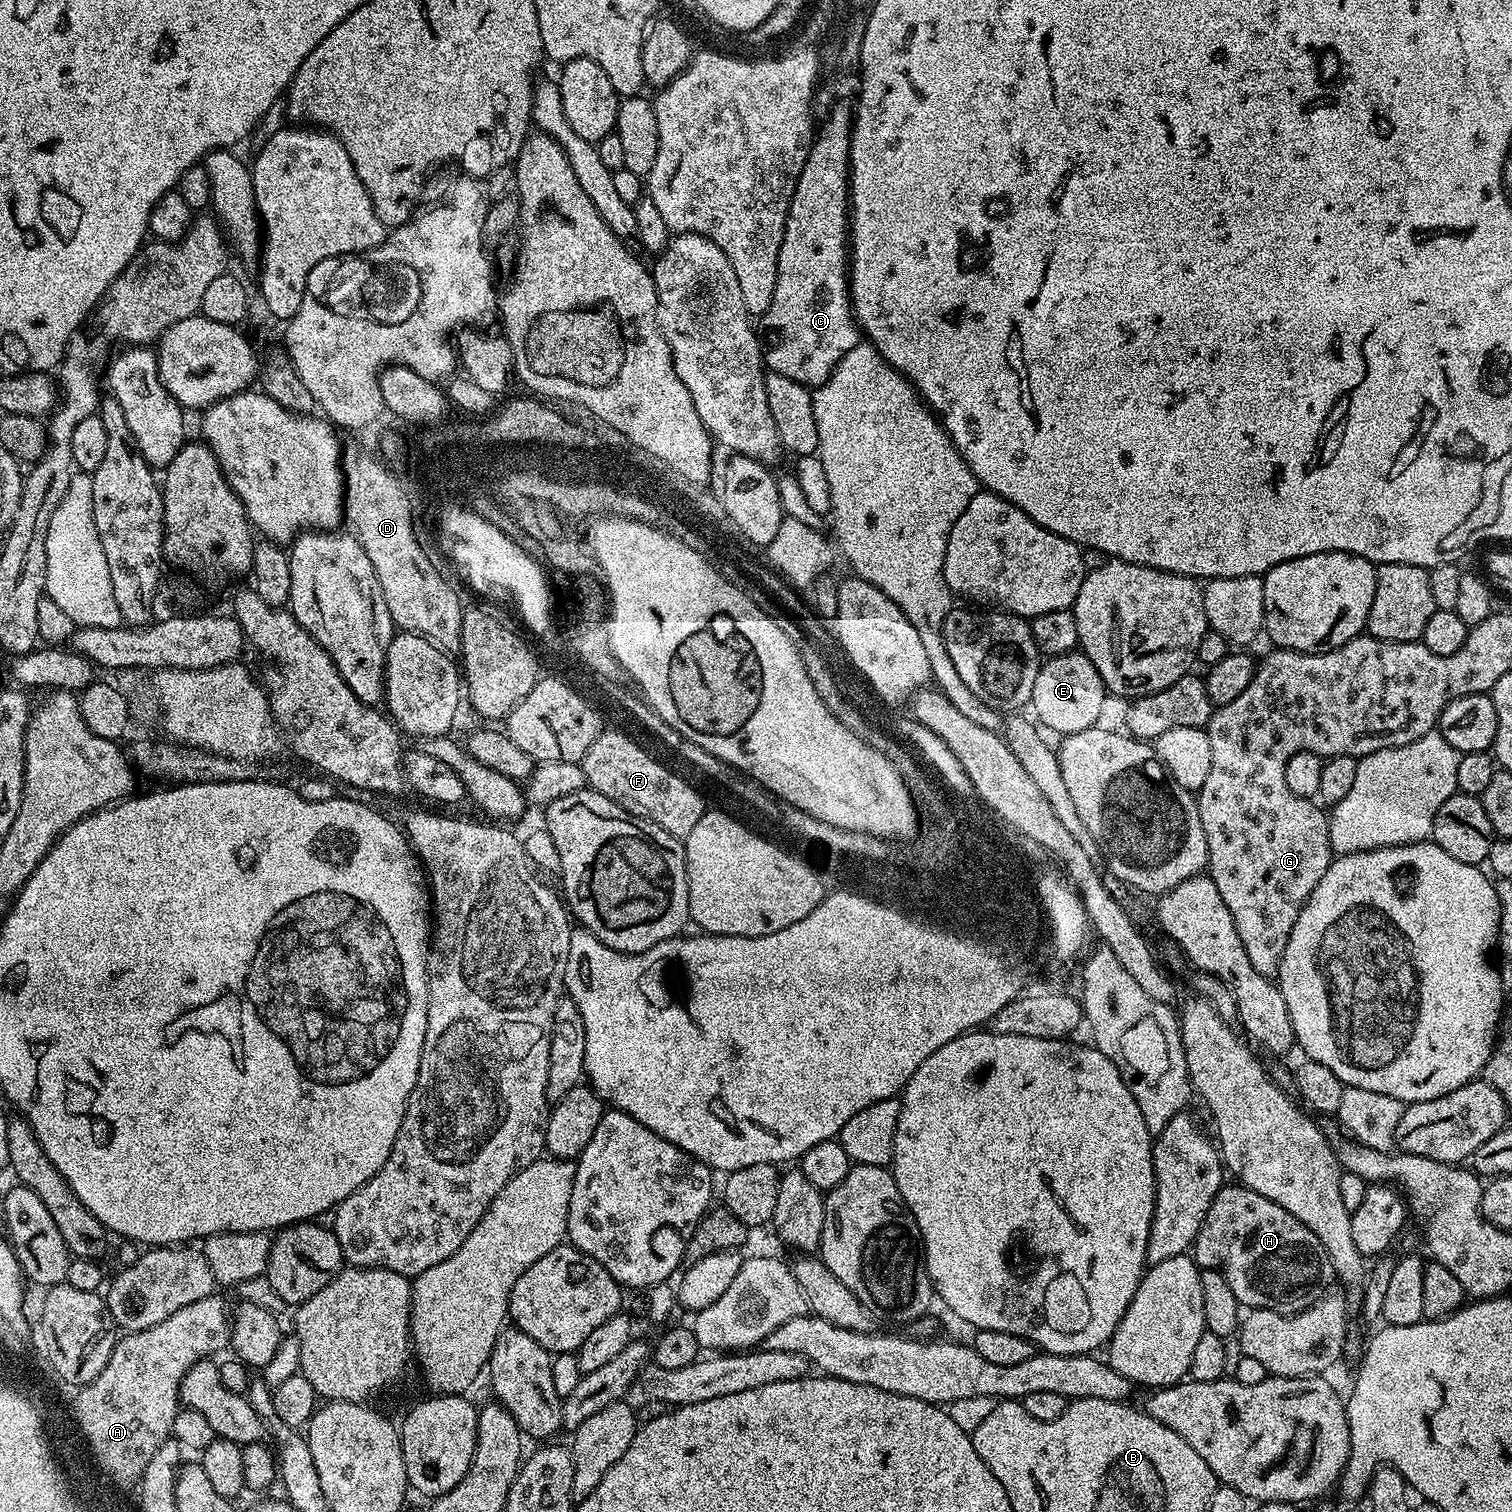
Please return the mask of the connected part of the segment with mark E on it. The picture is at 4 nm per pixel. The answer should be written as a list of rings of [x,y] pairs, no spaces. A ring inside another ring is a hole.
[[[1083,651],[1067,652],[1061,656],[1047,657],[1034,678],[1034,694],[1030,705],[1036,711],[1035,719],[1052,732],[1060,732],[1061,737],[1078,734],[1078,730],[1095,728],[1101,723],[1100,715],[1104,712],[1106,689],[1094,662]]]

